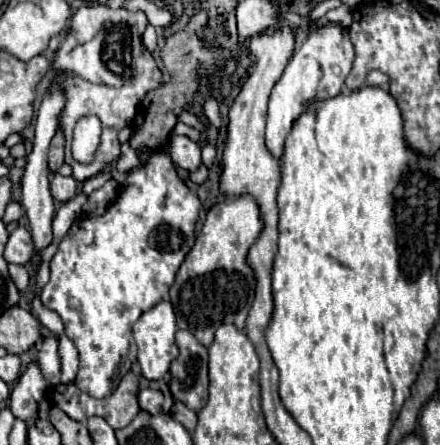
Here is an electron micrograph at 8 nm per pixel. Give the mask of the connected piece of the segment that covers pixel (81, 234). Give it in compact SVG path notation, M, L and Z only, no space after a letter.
M152 153L150 159L134 169L120 187L118 199L104 215L94 219L76 219L50 263L50 281L42 291L44 307L56 311L64 323L64 333L80 353L78 387L98 399L110 395L120 379L120 367L132 349L132 327L138 317L168 297L176 271L194 245L194 225L198 221L200 201L178 177L168 153Z

